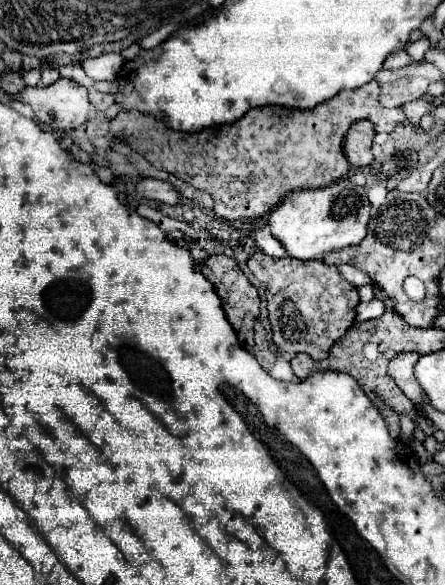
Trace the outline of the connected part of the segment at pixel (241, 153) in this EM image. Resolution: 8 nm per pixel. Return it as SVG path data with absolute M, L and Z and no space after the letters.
M372 80L372 82L364 84L362 88L340 92L332 100L328 100L322 106L316 106L312 110L290 110L290 108L278 108L278 106L254 108L254 110L246 112L234 124L208 128L208 130L202 130L196 134L170 130L160 120L154 120L152 116L140 114L136 110L118 112L118 116L110 122L110 134L120 140L120 132L122 132L124 144L128 144L140 156L144 156L154 168L166 170L166 172L182 178L186 184L208 192L214 198L214 204L216 204L214 208L220 218L226 218L226 220L258 218L258 216L270 212L292 190L324 188L348 174L350 164L342 152L342 140L354 120L369 120L375 125L376 132L387 133L392 132L398 122L406 120L406 116L402 114L400 108L382 108L380 106L378 88L380 88L378 82Z

